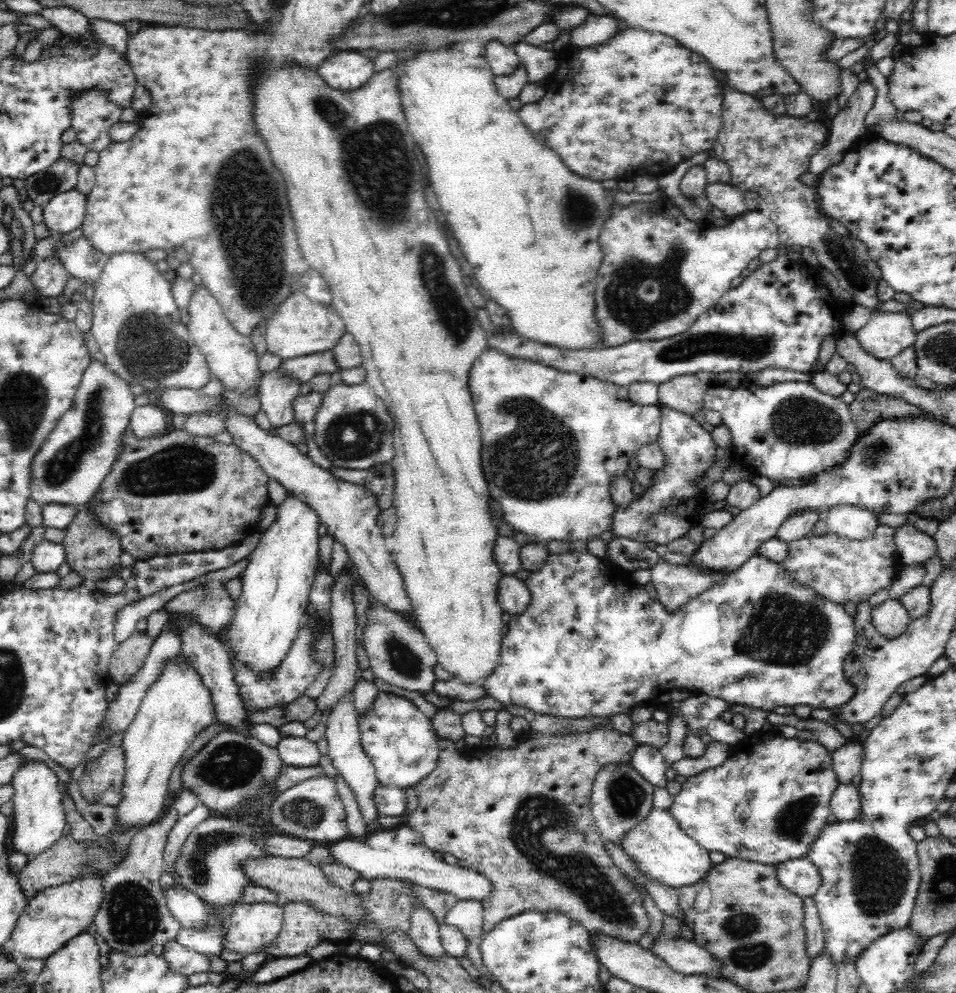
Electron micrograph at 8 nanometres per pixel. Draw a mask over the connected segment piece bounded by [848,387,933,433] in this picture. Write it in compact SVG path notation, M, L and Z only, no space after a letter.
M860 387L855 394L853 402L848 404L848 411L859 433L866 432L876 420L884 418L904 418L904 416L933 418L932 415L902 399L878 394L863 387Z

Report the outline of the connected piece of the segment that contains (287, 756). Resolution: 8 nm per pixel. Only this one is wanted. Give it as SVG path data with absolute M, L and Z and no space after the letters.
M284 736L276 744L280 758L290 766L316 766L320 762L323 746L306 737Z

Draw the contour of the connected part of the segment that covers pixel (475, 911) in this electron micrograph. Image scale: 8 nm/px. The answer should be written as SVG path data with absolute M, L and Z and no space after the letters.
M458 900L450 909L446 916L446 922L450 926L459 928L466 936L468 941L467 955L472 964L476 966L481 975L489 976L488 971L482 964L480 958L480 938L482 932L483 906L479 900Z

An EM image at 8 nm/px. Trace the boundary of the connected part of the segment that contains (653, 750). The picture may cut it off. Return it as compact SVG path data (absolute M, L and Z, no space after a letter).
M638 745L632 753L630 765L652 786L666 788L669 782L666 778L666 771L669 766L666 764L664 755L656 747Z

